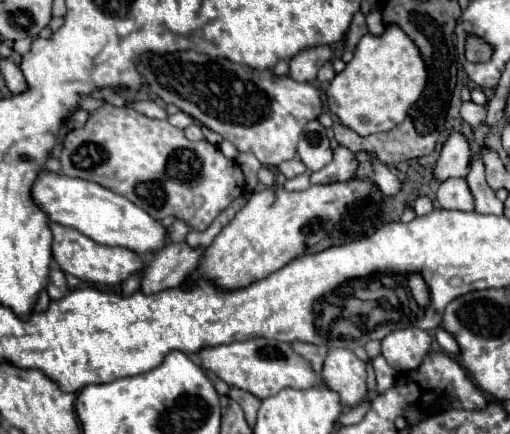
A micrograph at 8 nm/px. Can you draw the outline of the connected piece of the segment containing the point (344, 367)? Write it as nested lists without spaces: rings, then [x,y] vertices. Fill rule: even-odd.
[[[330,348],[322,368],[326,386],[338,392],[342,406],[358,406],[368,398],[366,364],[344,348]]]

